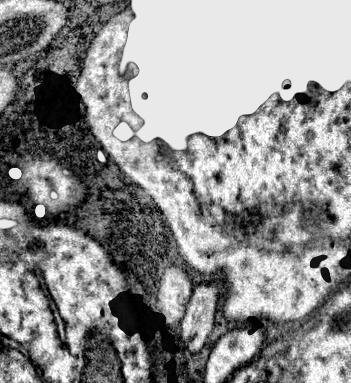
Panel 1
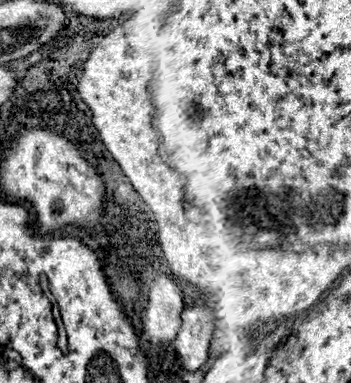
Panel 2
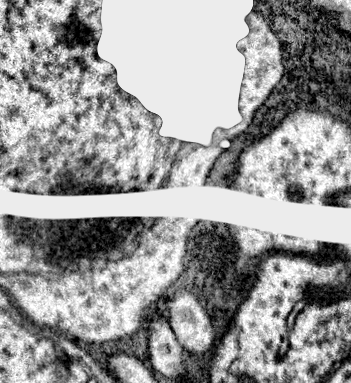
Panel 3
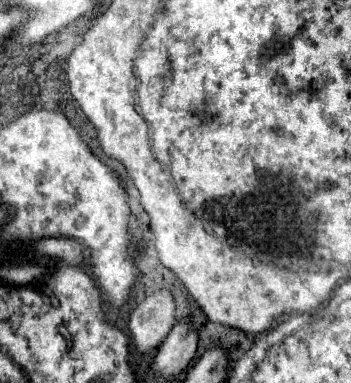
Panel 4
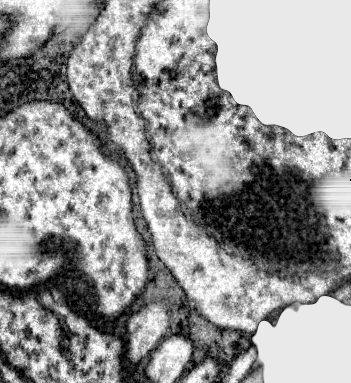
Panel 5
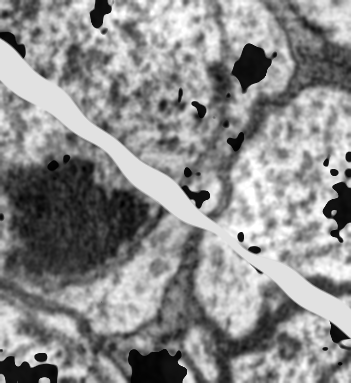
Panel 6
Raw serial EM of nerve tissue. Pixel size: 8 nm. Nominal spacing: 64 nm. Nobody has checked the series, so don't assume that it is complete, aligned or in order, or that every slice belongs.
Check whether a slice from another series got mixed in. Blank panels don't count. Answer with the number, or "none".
none

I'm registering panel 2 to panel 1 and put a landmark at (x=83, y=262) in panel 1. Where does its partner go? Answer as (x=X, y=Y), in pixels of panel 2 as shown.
(x=84, y=268)

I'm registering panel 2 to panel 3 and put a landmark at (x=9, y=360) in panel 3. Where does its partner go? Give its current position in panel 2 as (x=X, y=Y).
(x=332, y=341)

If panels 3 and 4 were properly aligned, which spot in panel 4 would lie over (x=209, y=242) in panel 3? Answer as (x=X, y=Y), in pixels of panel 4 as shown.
(x=138, y=231)

